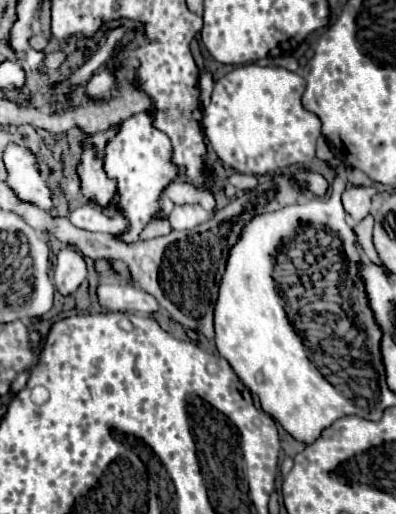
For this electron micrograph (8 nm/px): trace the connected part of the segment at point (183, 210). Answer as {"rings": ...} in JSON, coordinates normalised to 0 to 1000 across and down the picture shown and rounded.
{"rings":[[[462,397],[462,401],[442,401],[442,409],[427,420],[427,432],[437,447],[482,447],[523,432],[528,420],[533,416],[513,409],[503,397]]]}

